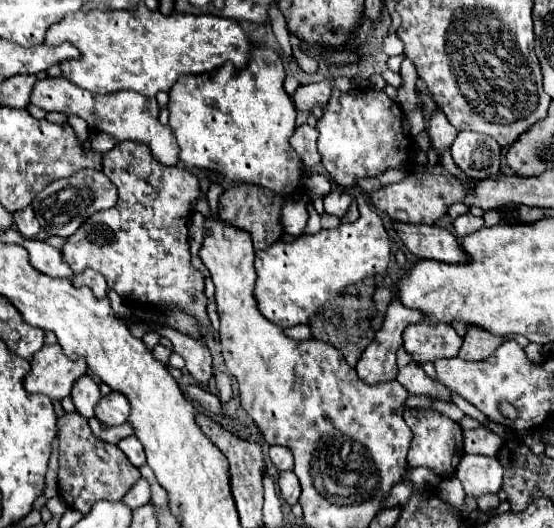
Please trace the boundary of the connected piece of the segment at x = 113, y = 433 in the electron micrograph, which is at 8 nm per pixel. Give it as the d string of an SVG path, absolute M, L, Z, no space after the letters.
M91 417L91 419L89 419L89 425L91 425L93 433L95 433L99 439L107 441L107 443L117 443L117 441L121 441L123 437L135 435L135 429L131 429L129 423L119 425L119 427L117 427L117 425L101 425L101 423L97 421L97 417Z

